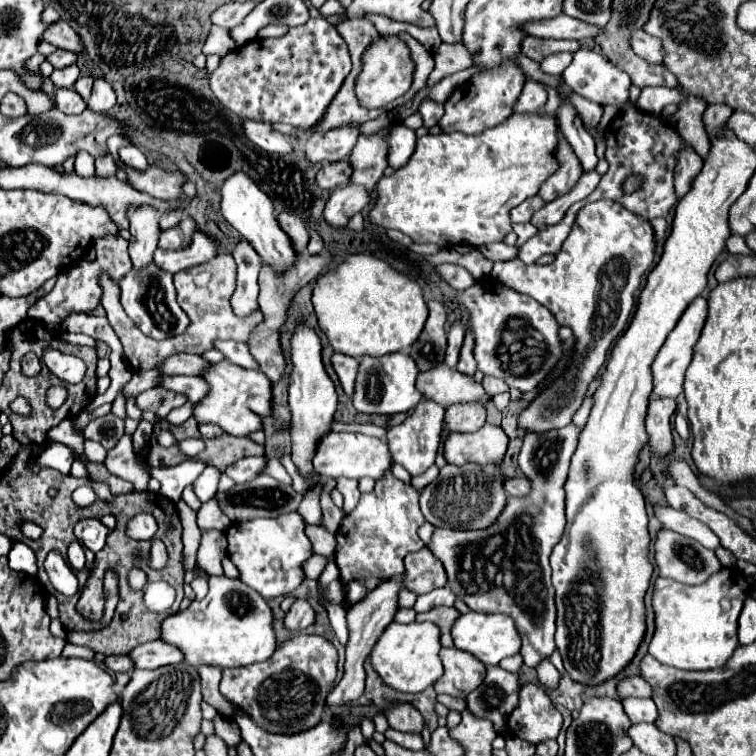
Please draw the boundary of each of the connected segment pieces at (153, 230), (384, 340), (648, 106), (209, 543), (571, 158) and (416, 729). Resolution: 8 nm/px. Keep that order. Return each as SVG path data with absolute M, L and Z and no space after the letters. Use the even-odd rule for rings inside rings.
M141 205L129 213L129 255L133 267L145 267L153 259L153 251L157 249L159 239L159 213L151 209L151 205Z
M347 255L335 269L321 275L313 289L313 307L319 327L327 335L331 347L351 357L361 357L363 353L381 357L385 353L409 349L427 321L427 305L423 301L421 287L403 273L389 267L385 261L369 255Z
M665 86L645 87L639 95L639 109L651 115L661 115L661 109L669 103L679 105L683 101L683 93L679 89L668 88Z
M207 531L203 533L201 547L197 553L197 565L209 575L219 577L223 575L221 559L227 555L227 539L223 531Z
M561 135L557 159L559 159L559 169L541 185L539 197L543 197L545 203L555 201L555 197L561 197L563 193L569 193L575 187L575 181L583 175L583 169L579 165L579 159L575 157L571 145L567 145L567 139Z
M393 705L387 709L385 713L387 721L389 721L389 727L395 729L395 731L401 731L401 733L419 733L425 729L425 719L421 717L421 713L413 707L413 705Z

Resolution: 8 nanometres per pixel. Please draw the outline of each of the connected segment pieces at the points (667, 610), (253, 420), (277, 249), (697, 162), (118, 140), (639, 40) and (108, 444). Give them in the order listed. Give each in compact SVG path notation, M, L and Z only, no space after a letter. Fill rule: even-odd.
M721 569L703 585L695 587L659 577L653 591L657 629L649 645L649 655L665 665L683 671L707 671L723 667L731 659L731 653L735 653L735 649L739 647L737 619L743 609L743 601L747 599L747 591L749 583L737 569ZM723 599L731 603L729 611L721 609Z
M221 361L211 365L211 369L205 373L203 379L209 383L211 391L193 409L197 421L215 423L225 433L243 437L263 429L263 417L273 415L273 385L265 373L241 369L237 365L231 365L229 361Z
M235 171L231 177L225 179L221 187L221 213L223 217L255 247L255 251L275 269L275 271L287 271L295 261L295 251L289 241L289 237L281 231L275 215L273 215L273 203L271 199L257 187L251 185L247 173Z
M691 147L683 149L683 153L679 153L679 163L675 167L675 193L679 199L687 195L687 191L693 185L693 179L699 175L701 167L703 167L703 161Z
M114 135L113 137L110 137L107 140L107 147L113 157L114 162L116 162L119 159L118 149L121 148L122 146L128 145L129 145L128 139L125 139L119 135Z
M637 29L635 33L631 33L629 37L629 45L631 49L643 57L649 63L661 63L663 61L663 51L661 51L661 41L657 37L647 35L643 29Z
M113 413L93 419L83 431L85 439L101 443L107 451L117 445L117 441L123 437L123 433L125 433L125 423Z

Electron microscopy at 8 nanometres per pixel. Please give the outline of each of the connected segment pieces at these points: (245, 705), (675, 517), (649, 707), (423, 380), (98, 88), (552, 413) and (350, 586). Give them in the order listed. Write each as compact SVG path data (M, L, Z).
M293 635L285 647L277 647L271 659L239 669L223 669L223 679L219 691L225 699L239 705L261 729L271 733L293 735L317 725L323 717L325 697L337 675L337 651L335 647L319 635Z
M655 505L655 515L657 515L657 519L659 519L667 529L699 541L699 543L705 545L707 549L715 549L715 547L719 545L717 535L715 535L707 525L703 525L701 521L689 517L689 515L683 513L683 511L675 511L675 509L671 509L671 507L659 507L659 505Z
M623 699L621 701L625 705L625 713L629 715L629 719L633 723L655 723L655 717L659 717L657 705L653 703L653 699Z
M445 365L419 373L417 389L425 399L431 399L443 407L465 401L489 401L483 387L475 383L473 377L467 377Z
M103 77L95 79L91 97L89 97L89 101L87 101L87 107L89 107L91 111L97 111L97 113L107 113L113 105L115 105L115 91L113 91L111 83L105 81Z
M595 201L579 211L575 227L553 263L543 267L527 265L519 257L513 261L495 263L491 271L493 279L503 285L509 283L511 289L545 305L557 323L561 327L569 327L575 335L575 347L569 355L565 371L519 413L519 429L525 433L537 433L573 423L573 415L581 407L587 387L591 381L595 381L611 347L627 329L627 321L635 303L633 295L641 285L645 269L653 261L653 251L653 227L647 225L645 219L627 211L619 203Z
M391 473L375 483L371 493L363 493L357 507L343 517L337 529L335 563L339 567L339 581L345 589L349 603L357 603L379 583L403 575L403 557L423 549L417 529L425 523L419 509L419 491L401 483Z

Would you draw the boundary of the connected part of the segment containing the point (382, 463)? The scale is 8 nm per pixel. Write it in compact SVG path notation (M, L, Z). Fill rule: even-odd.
M331 431L321 439L315 459L313 459L313 465L321 477L353 477L353 479L371 477L377 481L391 469L393 461L391 461L391 451L387 447L387 441L369 437L363 433L335 433L335 431Z

